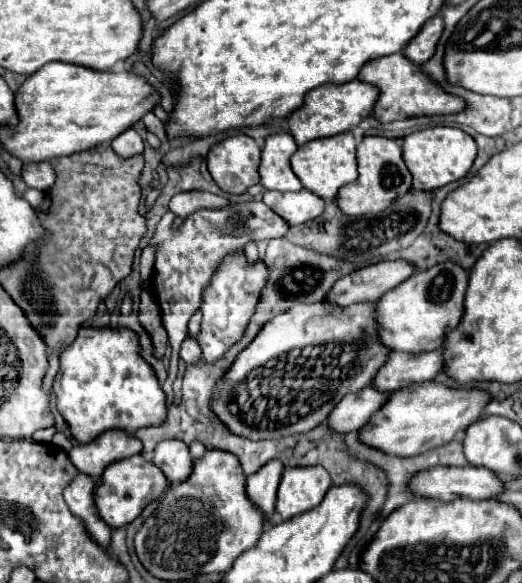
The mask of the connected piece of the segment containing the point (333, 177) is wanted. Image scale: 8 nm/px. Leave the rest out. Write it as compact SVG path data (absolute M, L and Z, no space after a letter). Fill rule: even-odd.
M339 133L325 139L313 139L291 155L293 173L299 177L305 189L313 191L323 199L335 199L339 187L357 179L357 163L355 163L355 137L353 133Z

